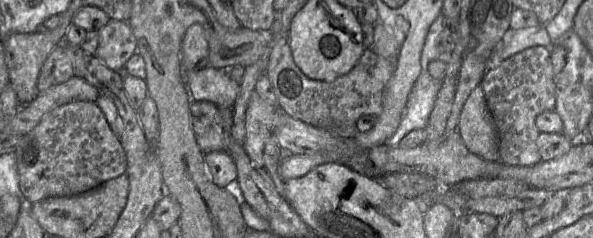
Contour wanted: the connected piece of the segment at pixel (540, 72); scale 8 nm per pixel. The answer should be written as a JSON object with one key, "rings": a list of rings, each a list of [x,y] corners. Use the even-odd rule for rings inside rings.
{"rings":[[[535,46],[517,53],[495,69],[484,74],[480,86],[483,89],[488,110],[497,130],[500,161],[511,166],[532,166],[539,163],[541,156],[536,141],[540,131],[535,124],[536,117],[543,112],[554,110],[556,103],[550,49],[548,47]]]}

